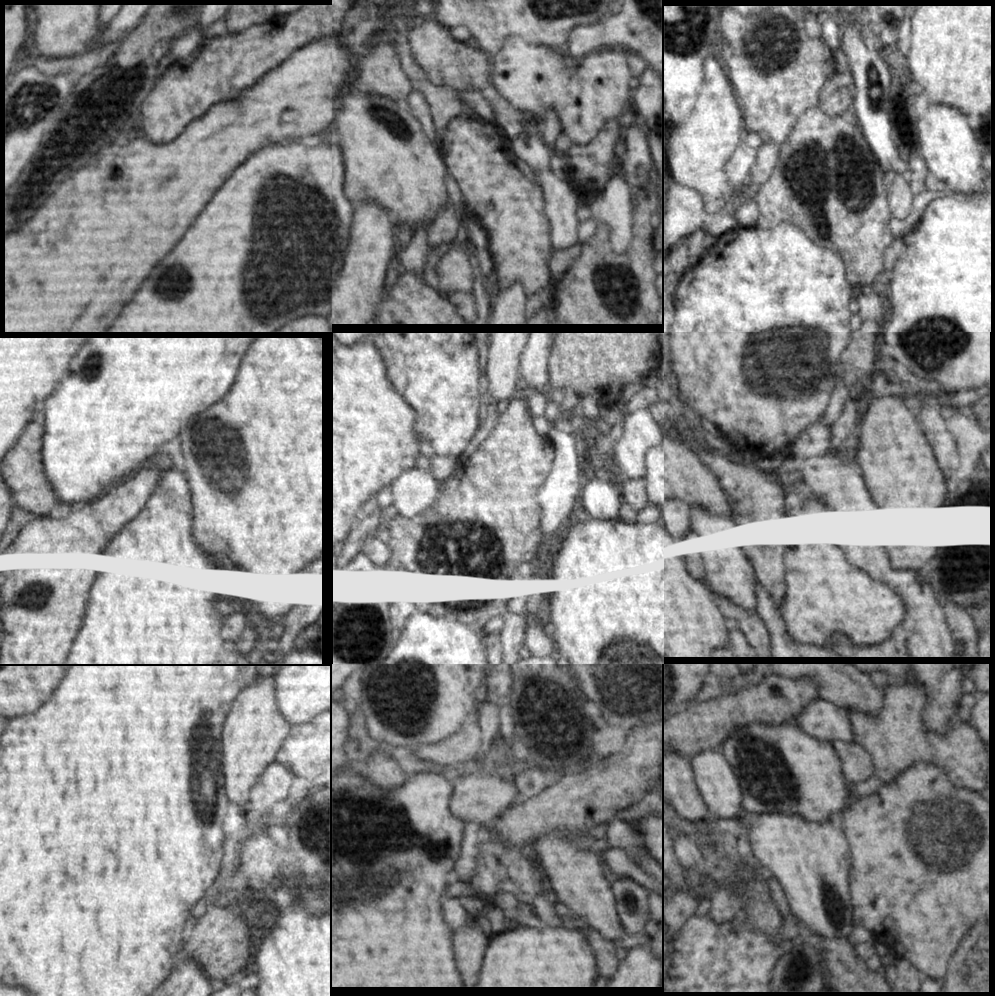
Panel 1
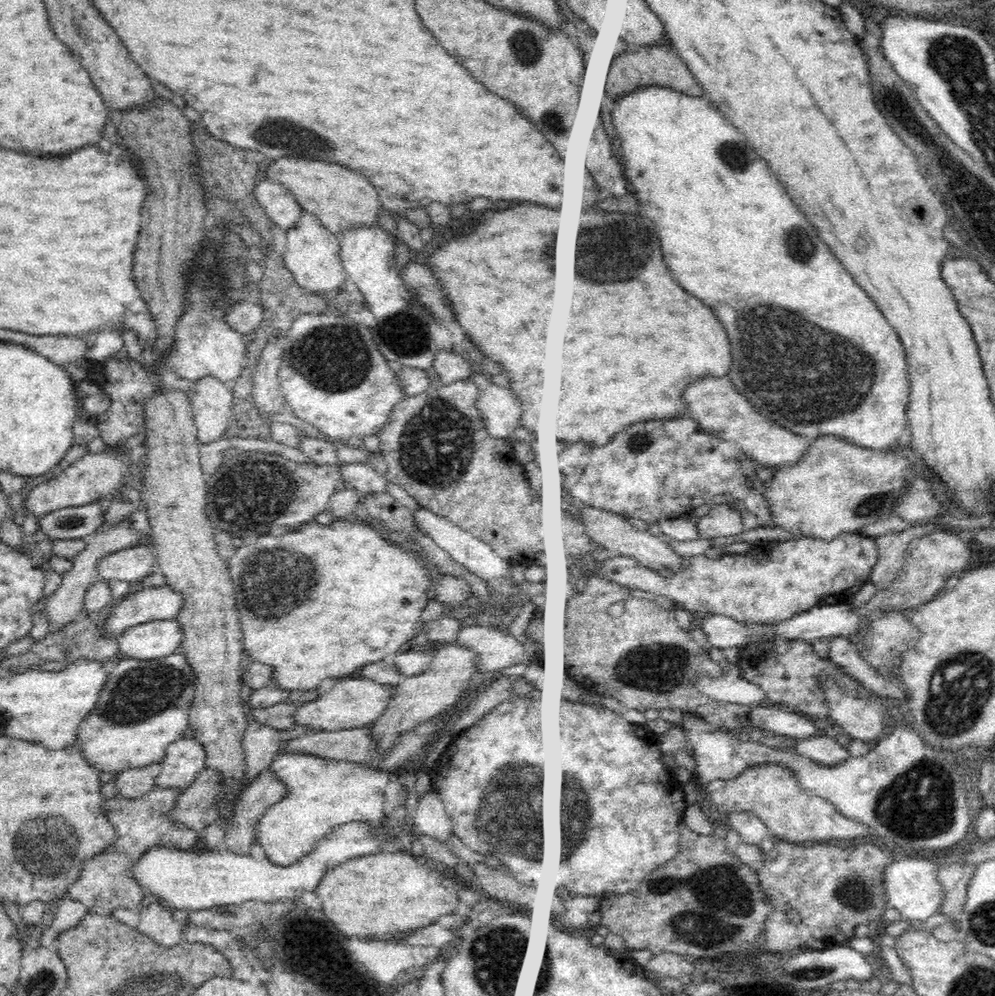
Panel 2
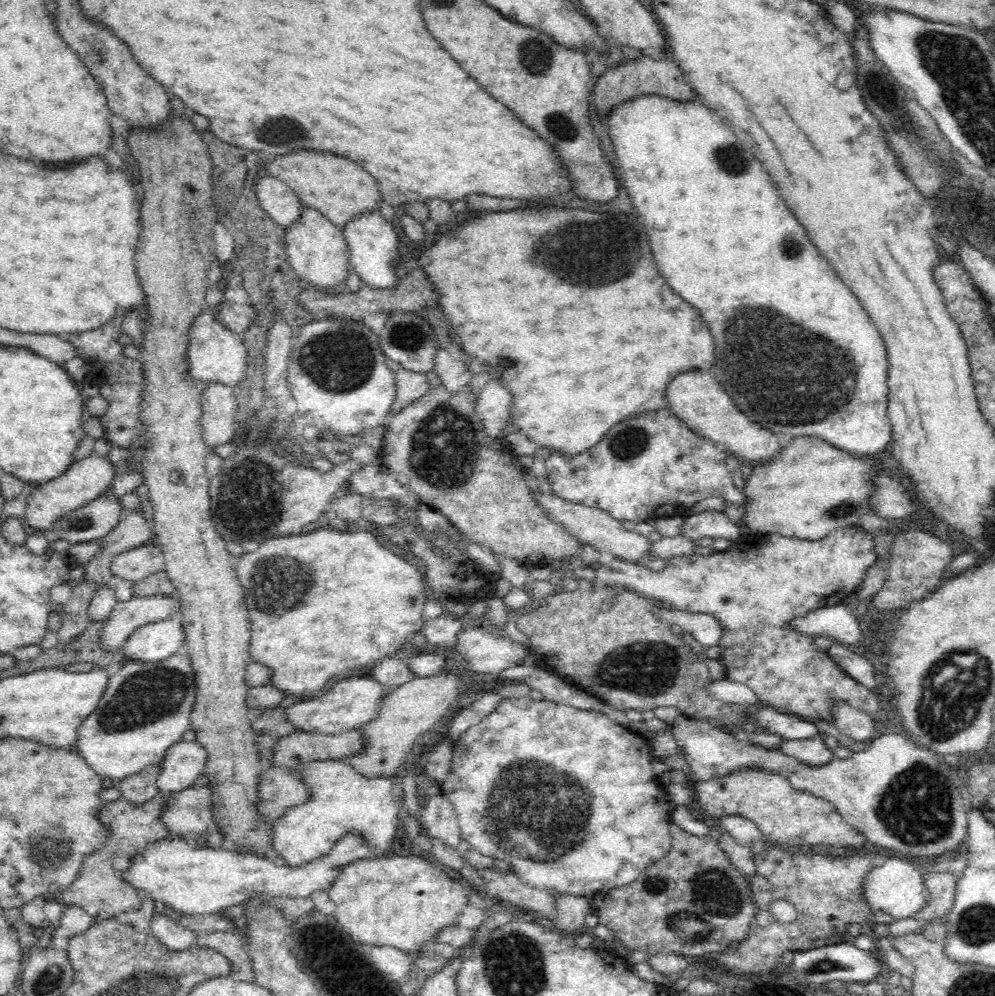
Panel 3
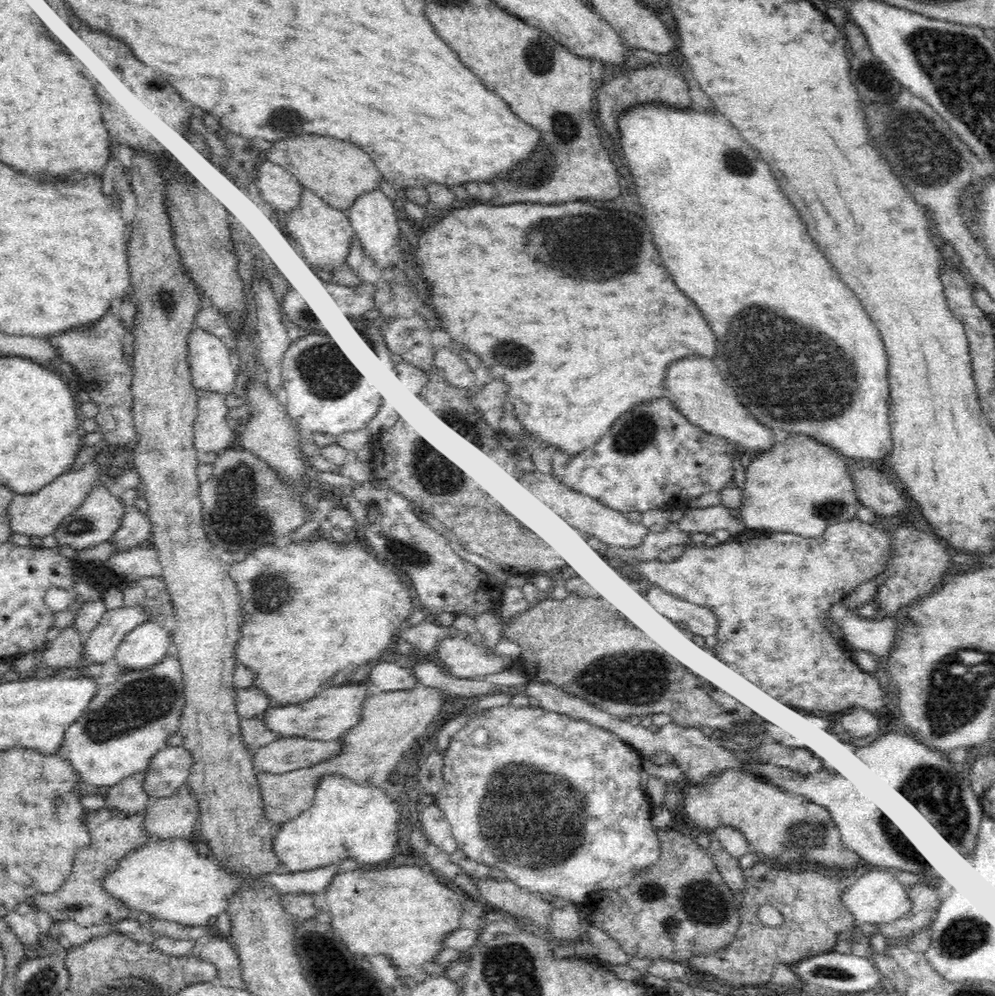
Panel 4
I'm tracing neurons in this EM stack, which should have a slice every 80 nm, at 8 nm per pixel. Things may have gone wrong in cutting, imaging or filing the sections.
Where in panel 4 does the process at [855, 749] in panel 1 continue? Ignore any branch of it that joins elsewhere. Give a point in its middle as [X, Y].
[128, 795]

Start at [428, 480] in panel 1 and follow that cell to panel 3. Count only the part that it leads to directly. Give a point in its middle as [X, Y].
[494, 404]

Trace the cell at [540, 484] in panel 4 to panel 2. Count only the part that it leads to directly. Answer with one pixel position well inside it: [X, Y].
[606, 528]

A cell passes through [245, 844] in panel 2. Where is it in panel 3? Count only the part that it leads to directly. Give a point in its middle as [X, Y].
[280, 789]

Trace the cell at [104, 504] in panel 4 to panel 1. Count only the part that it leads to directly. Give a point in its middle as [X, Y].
[631, 902]

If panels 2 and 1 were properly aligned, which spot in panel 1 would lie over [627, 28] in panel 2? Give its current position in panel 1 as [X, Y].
[1, 504]

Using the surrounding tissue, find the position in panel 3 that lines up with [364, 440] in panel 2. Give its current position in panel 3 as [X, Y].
[372, 441]

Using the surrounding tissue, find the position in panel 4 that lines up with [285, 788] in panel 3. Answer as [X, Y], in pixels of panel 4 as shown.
[280, 793]

